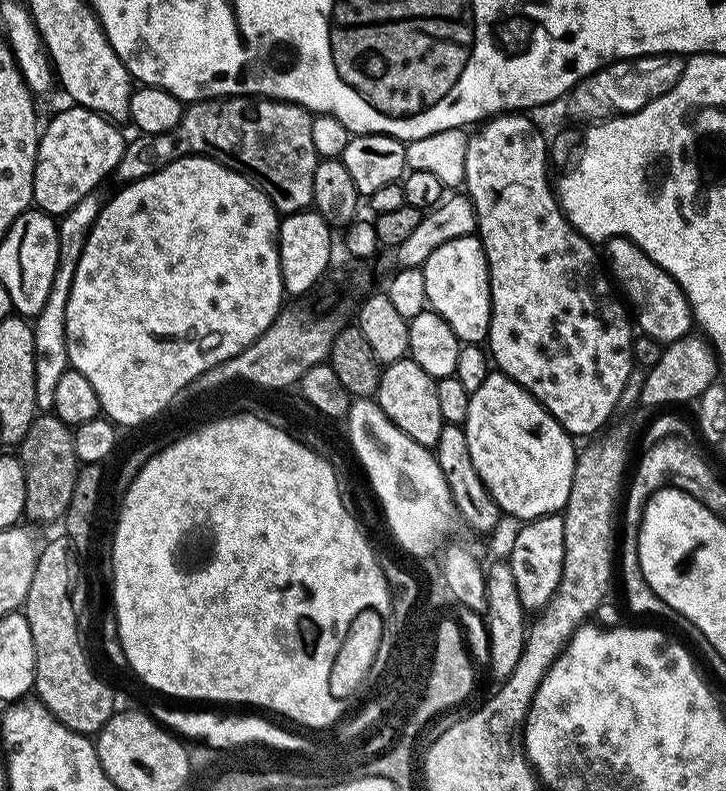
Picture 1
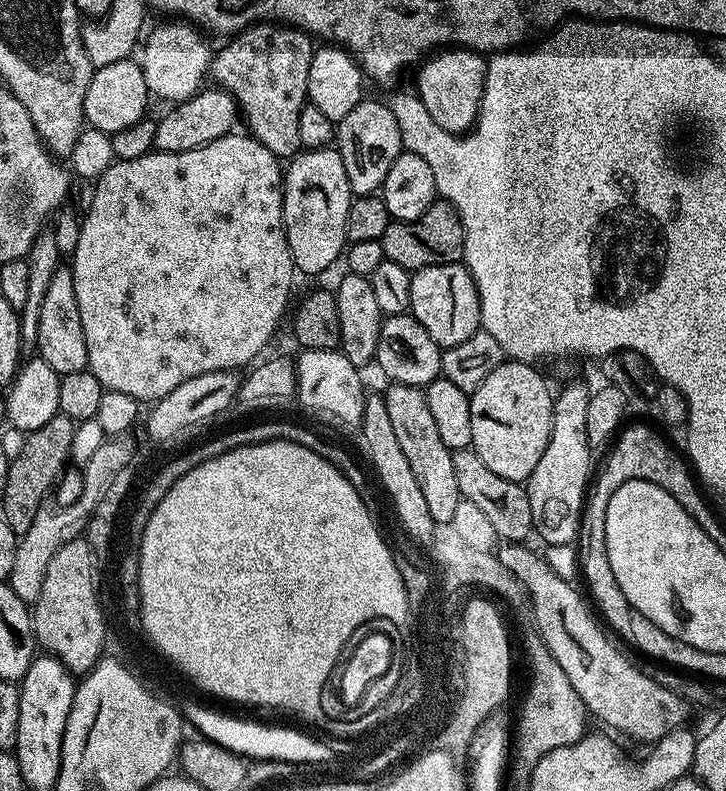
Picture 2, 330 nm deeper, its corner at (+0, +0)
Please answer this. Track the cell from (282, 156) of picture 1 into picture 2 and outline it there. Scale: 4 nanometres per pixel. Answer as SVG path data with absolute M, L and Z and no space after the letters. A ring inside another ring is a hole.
M257 22L235 33L224 49L212 58L207 75L215 87L229 92L236 99L239 115L248 123L247 131L260 143L265 144L277 158L291 158L301 151L298 138L298 114L302 114L308 100L310 62L314 40L303 28L285 26L279 22Z

